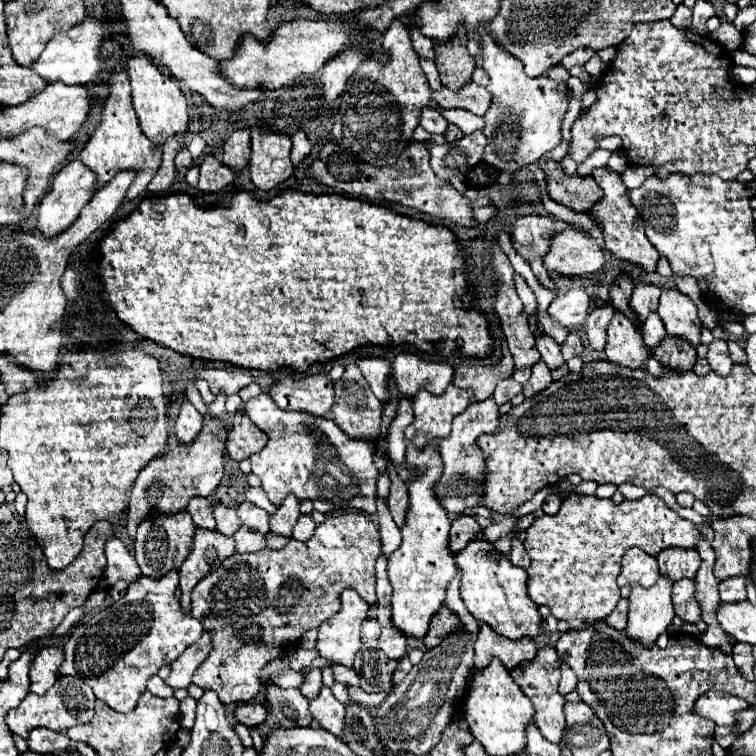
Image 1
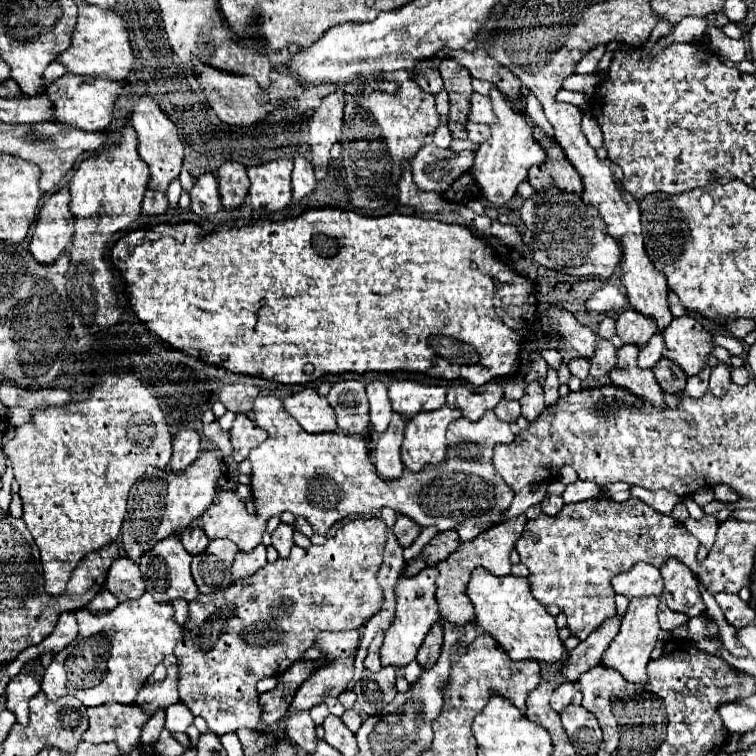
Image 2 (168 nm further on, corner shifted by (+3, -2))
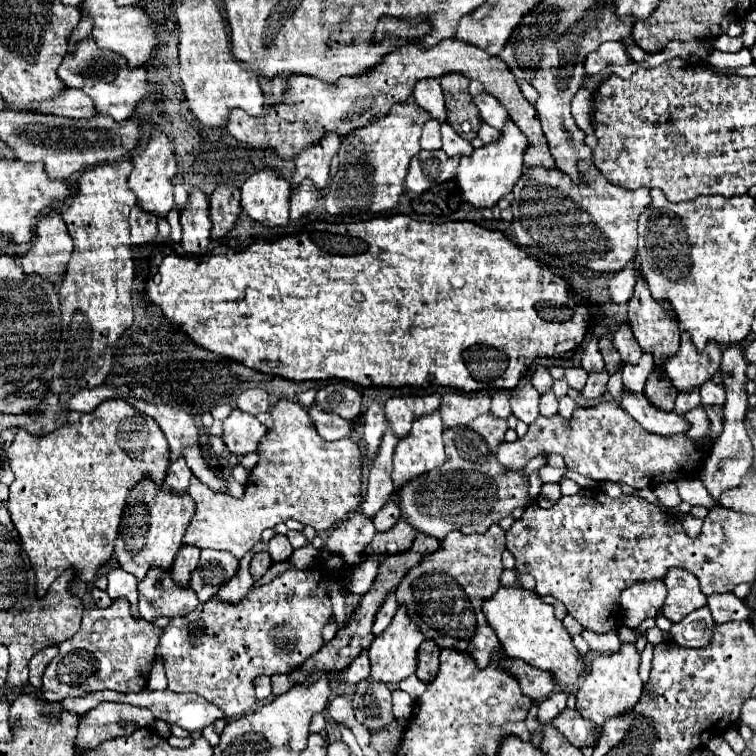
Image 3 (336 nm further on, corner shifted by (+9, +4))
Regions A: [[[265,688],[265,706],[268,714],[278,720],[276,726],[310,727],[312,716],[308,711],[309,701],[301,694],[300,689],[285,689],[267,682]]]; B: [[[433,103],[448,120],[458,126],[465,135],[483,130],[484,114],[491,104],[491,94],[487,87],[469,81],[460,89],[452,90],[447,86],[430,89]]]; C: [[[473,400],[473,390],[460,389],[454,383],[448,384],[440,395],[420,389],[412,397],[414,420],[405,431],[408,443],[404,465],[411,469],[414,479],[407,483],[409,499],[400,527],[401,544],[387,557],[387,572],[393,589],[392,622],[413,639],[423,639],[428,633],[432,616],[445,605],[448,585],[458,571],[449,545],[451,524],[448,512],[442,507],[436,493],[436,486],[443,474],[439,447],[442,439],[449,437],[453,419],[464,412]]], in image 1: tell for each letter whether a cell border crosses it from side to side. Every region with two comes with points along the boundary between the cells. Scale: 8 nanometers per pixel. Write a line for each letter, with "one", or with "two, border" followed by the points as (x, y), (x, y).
A: one
B: two, border (440, 110), (442, 108), (464, 108), (482, 117)
C: two, border (441, 439), (433, 438), (425, 446), (421, 447), (408, 442)

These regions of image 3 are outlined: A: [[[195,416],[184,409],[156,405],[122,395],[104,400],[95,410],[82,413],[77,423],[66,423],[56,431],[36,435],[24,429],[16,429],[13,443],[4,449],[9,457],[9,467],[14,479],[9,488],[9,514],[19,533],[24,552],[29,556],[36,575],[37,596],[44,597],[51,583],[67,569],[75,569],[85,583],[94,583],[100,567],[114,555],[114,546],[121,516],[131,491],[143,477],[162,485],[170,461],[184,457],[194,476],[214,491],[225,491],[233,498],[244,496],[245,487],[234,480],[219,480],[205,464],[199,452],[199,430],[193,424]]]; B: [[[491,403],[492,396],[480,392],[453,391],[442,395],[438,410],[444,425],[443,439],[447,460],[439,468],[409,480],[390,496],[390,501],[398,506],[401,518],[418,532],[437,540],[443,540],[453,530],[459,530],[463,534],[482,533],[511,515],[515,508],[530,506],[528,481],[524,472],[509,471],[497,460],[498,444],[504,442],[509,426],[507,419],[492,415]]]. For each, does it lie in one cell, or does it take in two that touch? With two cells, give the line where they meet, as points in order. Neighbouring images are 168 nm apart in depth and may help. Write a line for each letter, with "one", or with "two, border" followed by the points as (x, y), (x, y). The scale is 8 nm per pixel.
A: two, border (120, 396), (143, 414), (155, 420), (167, 440), (170, 460)
B: two, border (489, 411), (475, 417), (468, 423), (444, 429)

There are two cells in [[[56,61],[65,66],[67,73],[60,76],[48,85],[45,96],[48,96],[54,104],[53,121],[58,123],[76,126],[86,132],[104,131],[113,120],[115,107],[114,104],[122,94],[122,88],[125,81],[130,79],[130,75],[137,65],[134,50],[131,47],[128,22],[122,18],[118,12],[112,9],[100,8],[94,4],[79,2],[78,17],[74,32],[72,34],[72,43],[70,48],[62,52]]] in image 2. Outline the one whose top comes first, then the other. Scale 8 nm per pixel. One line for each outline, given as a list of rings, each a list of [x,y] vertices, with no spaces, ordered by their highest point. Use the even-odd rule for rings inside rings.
[[[79,2],[78,17],[70,48],[56,61],[65,66],[67,73],[81,77],[99,77],[128,81],[137,65],[131,47],[128,22],[112,9]]]
[[[65,73],[48,85],[45,96],[48,96],[54,104],[53,121],[58,123],[76,126],[86,132],[104,131],[113,120],[115,107],[114,104],[122,94],[124,80],[81,77],[76,74]]]

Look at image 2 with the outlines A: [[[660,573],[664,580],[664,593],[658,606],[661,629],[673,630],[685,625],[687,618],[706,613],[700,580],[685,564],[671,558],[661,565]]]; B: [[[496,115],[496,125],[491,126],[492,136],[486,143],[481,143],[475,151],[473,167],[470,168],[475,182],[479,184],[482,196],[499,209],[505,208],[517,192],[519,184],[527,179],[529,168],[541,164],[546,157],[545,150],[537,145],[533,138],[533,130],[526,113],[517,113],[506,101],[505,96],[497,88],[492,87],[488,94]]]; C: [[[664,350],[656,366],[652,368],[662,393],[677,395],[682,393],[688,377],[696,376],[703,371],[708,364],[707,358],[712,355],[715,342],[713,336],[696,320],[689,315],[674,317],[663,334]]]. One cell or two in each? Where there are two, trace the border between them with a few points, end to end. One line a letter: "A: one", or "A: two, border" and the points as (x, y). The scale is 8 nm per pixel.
A: two, border (661, 599), (675, 612), (683, 613), (687, 617)
B: one
C: two, border (662, 357), (664, 356), (676, 364), (687, 377)

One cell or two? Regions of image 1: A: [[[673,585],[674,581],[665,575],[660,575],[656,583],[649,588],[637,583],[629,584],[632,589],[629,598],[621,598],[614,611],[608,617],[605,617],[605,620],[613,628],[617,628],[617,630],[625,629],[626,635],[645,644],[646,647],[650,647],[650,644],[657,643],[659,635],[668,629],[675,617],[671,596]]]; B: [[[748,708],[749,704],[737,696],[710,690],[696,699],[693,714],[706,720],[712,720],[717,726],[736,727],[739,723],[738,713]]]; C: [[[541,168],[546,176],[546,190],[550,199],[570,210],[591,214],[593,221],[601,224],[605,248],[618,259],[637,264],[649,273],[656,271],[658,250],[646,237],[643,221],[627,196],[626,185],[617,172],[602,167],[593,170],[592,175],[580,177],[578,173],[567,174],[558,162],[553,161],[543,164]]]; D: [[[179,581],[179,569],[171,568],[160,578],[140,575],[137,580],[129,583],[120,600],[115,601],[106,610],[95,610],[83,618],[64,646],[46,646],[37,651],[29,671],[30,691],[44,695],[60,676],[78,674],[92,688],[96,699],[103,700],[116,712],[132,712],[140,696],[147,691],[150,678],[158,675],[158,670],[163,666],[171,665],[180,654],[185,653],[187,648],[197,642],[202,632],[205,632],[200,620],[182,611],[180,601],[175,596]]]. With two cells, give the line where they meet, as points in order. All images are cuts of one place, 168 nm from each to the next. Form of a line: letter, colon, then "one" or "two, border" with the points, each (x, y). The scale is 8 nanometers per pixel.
A: two, border (627, 599), (628, 610), (625, 629)
B: one
C: two, border (593, 174), (593, 178), (602, 194), (590, 209), (591, 213)
D: two, border (63, 646), (63, 659), (57, 669), (60, 675)

